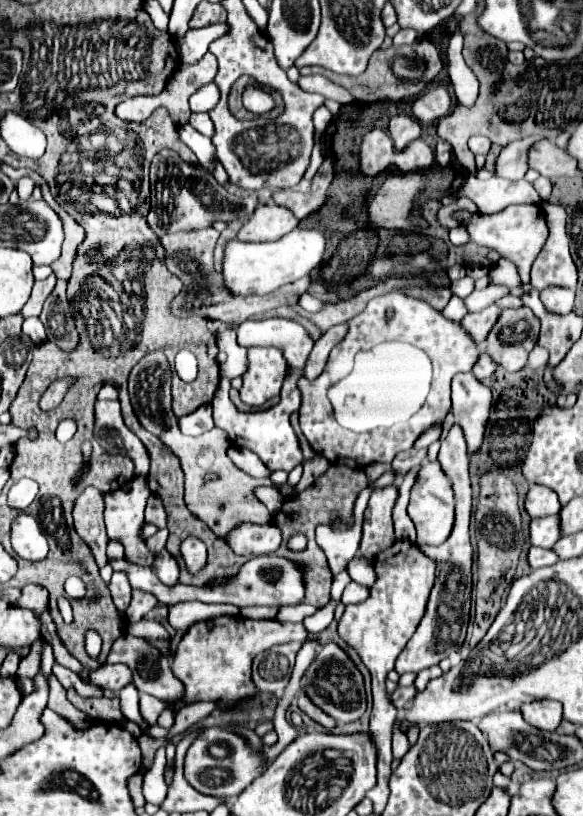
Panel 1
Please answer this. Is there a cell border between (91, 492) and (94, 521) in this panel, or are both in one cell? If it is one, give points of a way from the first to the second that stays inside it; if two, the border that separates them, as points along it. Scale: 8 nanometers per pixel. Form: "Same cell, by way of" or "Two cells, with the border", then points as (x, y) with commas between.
Same cell, by way of (91, 507)

